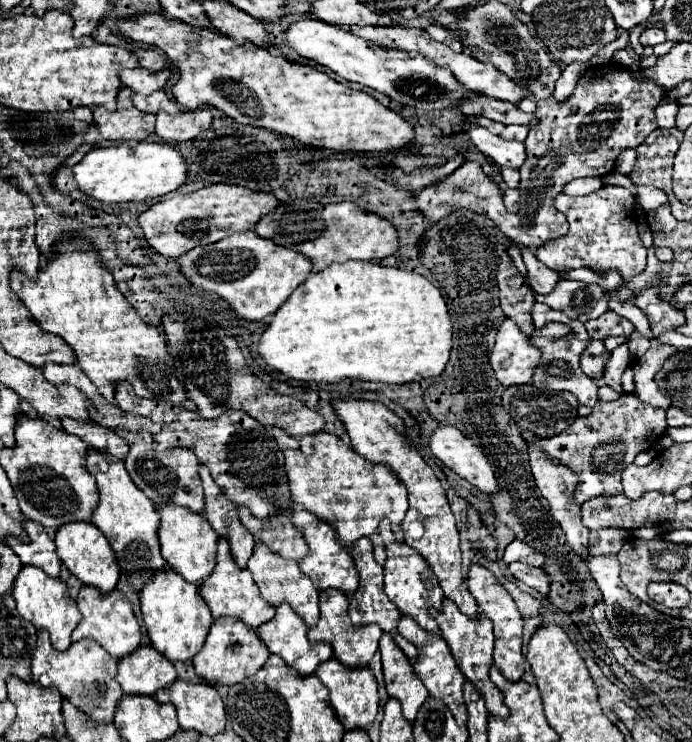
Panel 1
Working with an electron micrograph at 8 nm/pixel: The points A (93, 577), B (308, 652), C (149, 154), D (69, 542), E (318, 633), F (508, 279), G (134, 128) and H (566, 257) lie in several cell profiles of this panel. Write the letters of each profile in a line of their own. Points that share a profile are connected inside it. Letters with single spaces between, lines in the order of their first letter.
A D
B
C
E
F
G
H

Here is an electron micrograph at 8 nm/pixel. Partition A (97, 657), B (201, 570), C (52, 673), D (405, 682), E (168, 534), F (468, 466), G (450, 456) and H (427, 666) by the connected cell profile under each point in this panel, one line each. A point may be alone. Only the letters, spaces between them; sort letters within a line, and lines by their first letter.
A C
B E
D
F G
H

